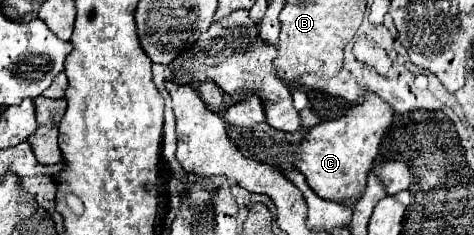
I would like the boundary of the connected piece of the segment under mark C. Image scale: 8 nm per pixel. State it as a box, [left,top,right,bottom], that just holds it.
[297,92,395,206]

